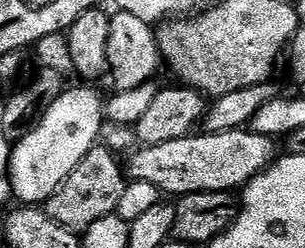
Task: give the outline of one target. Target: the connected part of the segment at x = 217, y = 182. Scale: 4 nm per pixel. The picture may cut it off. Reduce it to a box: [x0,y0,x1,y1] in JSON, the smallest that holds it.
[129,127,276,199]

